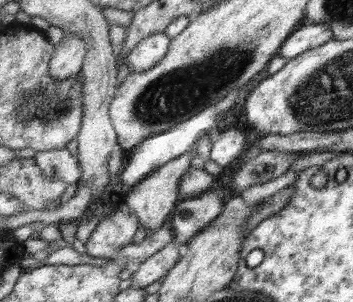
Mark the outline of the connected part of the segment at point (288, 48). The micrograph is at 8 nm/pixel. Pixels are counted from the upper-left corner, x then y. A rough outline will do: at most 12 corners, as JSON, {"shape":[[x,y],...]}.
{"shape":[[305,23],[279,55],[289,61],[333,38],[330,26]]}

